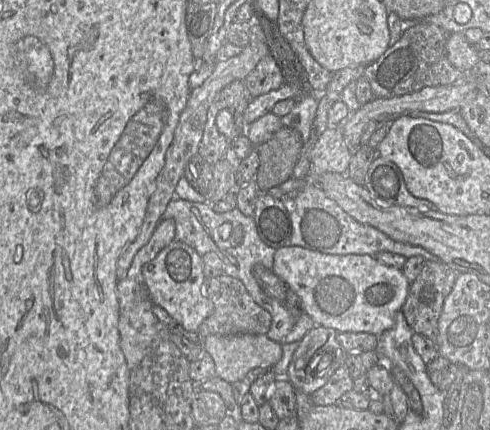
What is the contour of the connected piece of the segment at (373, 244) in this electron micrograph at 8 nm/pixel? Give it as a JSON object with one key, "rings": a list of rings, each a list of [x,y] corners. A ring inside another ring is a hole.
{"rings":[[[316,183],[308,185],[296,195],[295,199],[282,200],[290,212],[293,233],[291,245],[301,246],[324,254],[336,255],[371,255],[387,251],[406,258],[422,256],[427,261],[440,261],[438,257],[419,246],[395,241],[383,232],[357,222],[345,212],[335,201],[317,187]]]}

